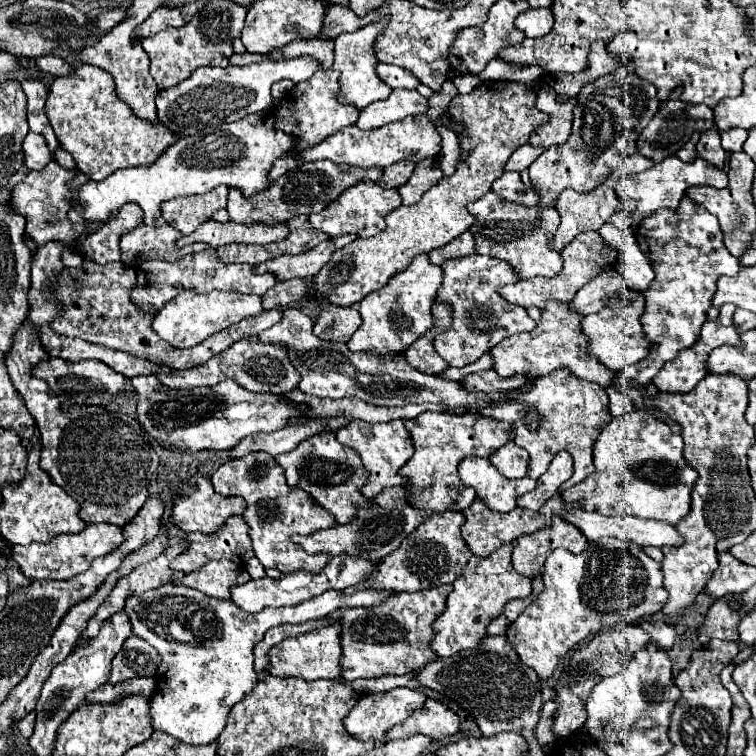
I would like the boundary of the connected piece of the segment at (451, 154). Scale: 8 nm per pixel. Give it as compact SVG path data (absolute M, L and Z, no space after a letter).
M437 125L437 131L443 137L443 149L441 149L441 155L439 155L439 163L443 167L443 175L451 176L456 170L454 166L457 165L460 157L457 135L443 125Z

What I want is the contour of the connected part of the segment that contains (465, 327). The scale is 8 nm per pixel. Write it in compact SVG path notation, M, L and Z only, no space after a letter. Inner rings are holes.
M469 255L453 261L441 263L443 283L437 291L435 303L447 303L453 311L451 327L437 333L433 337L433 347L447 361L449 367L465 367L475 363L481 355L493 349L499 341L509 335L517 335L521 331L529 331L535 327L535 321L527 317L527 311L519 305L511 305L497 295L497 287L507 283L515 283L517 275L503 265L501 261L485 255Z

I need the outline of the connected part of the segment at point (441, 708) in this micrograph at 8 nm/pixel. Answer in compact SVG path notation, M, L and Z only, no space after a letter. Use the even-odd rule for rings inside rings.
M427 699L425 705L417 709L407 721L391 727L385 733L383 743L391 739L407 739L419 733L429 737L431 741L441 741L445 737L455 735L457 731L459 731L459 717L439 701Z

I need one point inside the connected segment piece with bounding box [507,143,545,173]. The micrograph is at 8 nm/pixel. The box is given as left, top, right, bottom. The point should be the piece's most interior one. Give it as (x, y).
(525, 155)

